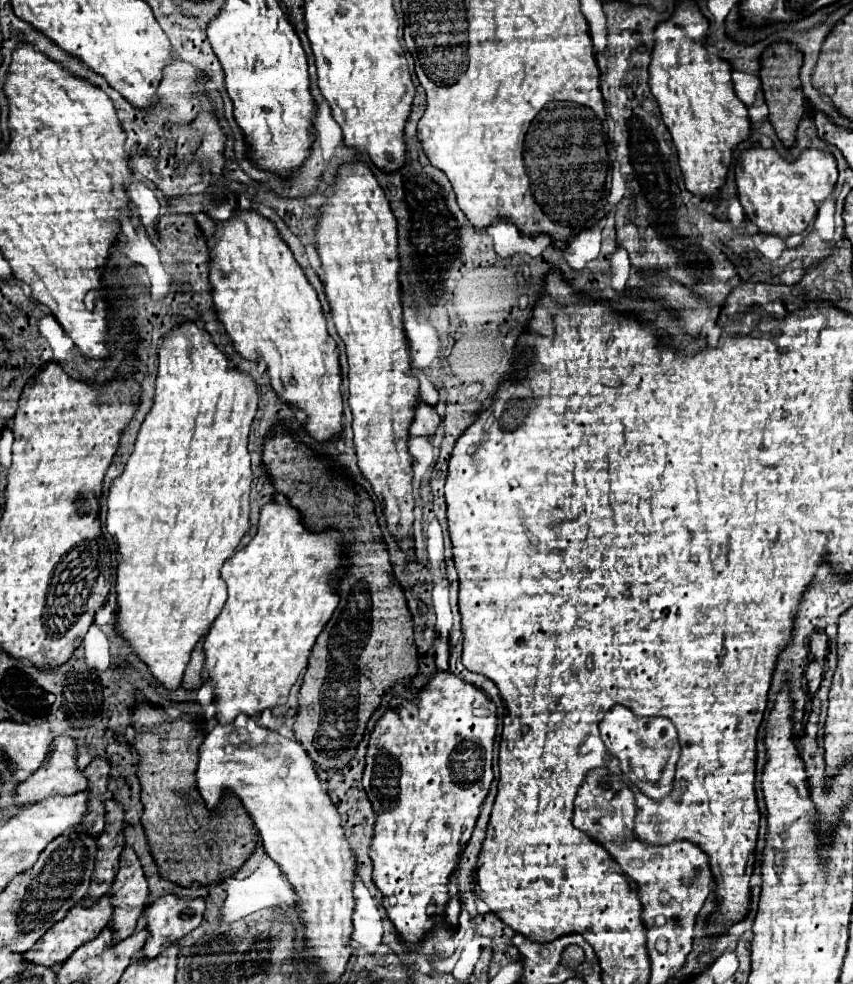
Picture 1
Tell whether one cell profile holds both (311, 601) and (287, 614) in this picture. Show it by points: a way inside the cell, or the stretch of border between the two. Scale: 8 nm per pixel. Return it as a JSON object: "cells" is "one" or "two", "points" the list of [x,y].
{"cells":"one","points":[[298,610]]}

